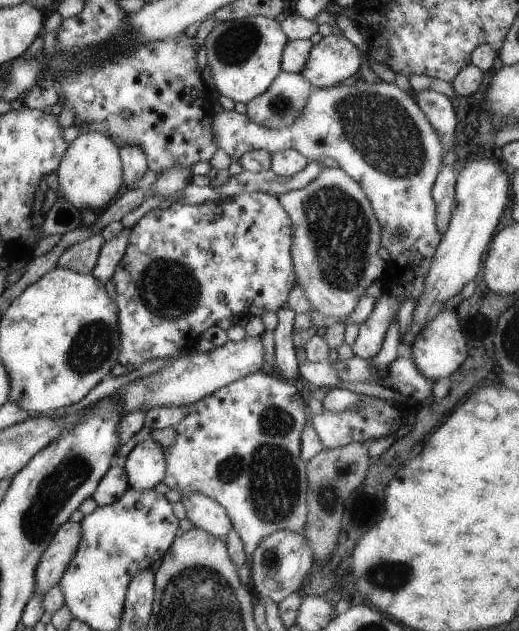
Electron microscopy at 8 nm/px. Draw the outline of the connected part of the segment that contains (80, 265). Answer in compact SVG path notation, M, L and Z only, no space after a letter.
M101 234L89 236L66 248L58 258L56 267L74 270L80 274L90 274L96 266L102 245L105 243Z

